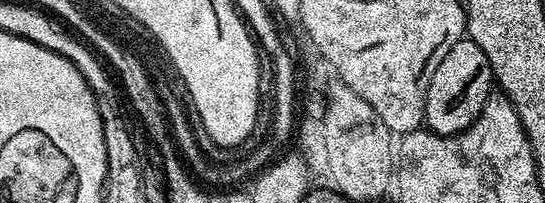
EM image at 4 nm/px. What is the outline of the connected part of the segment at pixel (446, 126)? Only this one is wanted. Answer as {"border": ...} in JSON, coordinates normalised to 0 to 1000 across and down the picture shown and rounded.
{"border":[[[848,192],[828,232],[828,251],[820,251],[815,291],[806,291],[806,330],[798,330],[798,369],[791,369],[780,493],[780,616],[793,655],[815,675],[850,650],[864,626],[864,606],[872,606],[872,586],[879,586],[879,547],[886,547],[886,507],[894,507],[906,438],[901,310],[894,310],[886,232],[870,202]]]}

